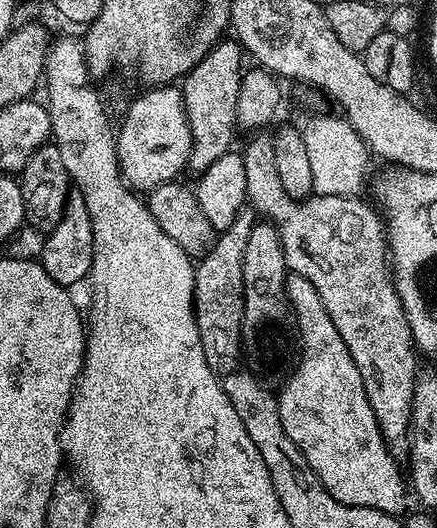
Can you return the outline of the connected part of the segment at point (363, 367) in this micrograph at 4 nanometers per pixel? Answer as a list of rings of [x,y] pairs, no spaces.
[[[258,132],[249,138],[246,148],[243,147],[242,150],[249,205],[259,217],[266,219],[277,229],[287,269],[297,277],[310,280],[310,284],[318,288],[318,296],[322,296],[322,304],[326,304],[326,312],[330,312],[334,328],[338,328],[338,334],[342,336],[342,340],[346,340],[346,348],[350,348],[350,356],[354,356],[354,364],[358,364],[358,372],[362,372],[362,384],[366,388],[370,408],[374,408],[384,443],[396,459],[407,459],[412,432],[412,397],[418,377],[418,351],[412,341],[402,300],[396,291],[393,271],[388,267],[387,233],[383,219],[374,206],[372,208],[360,201],[362,199],[351,195],[340,197],[312,194],[304,199],[290,196],[282,186],[278,168],[275,167],[271,135]]]

